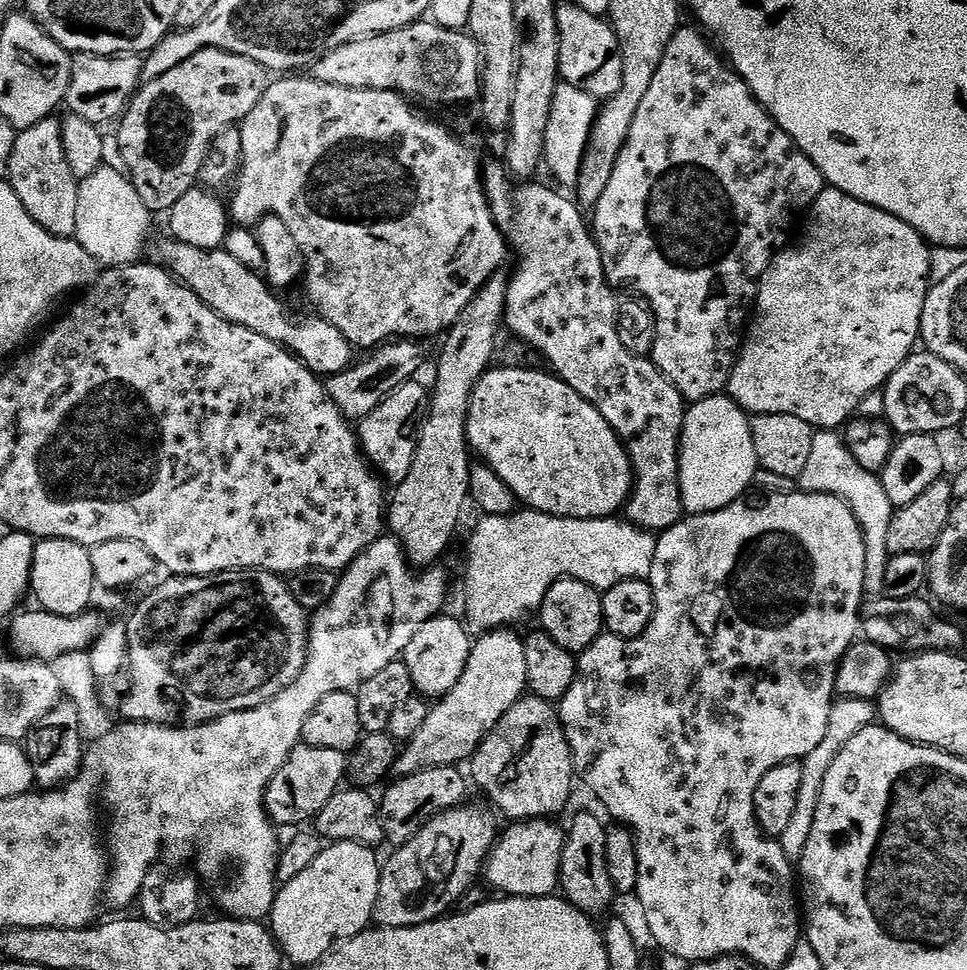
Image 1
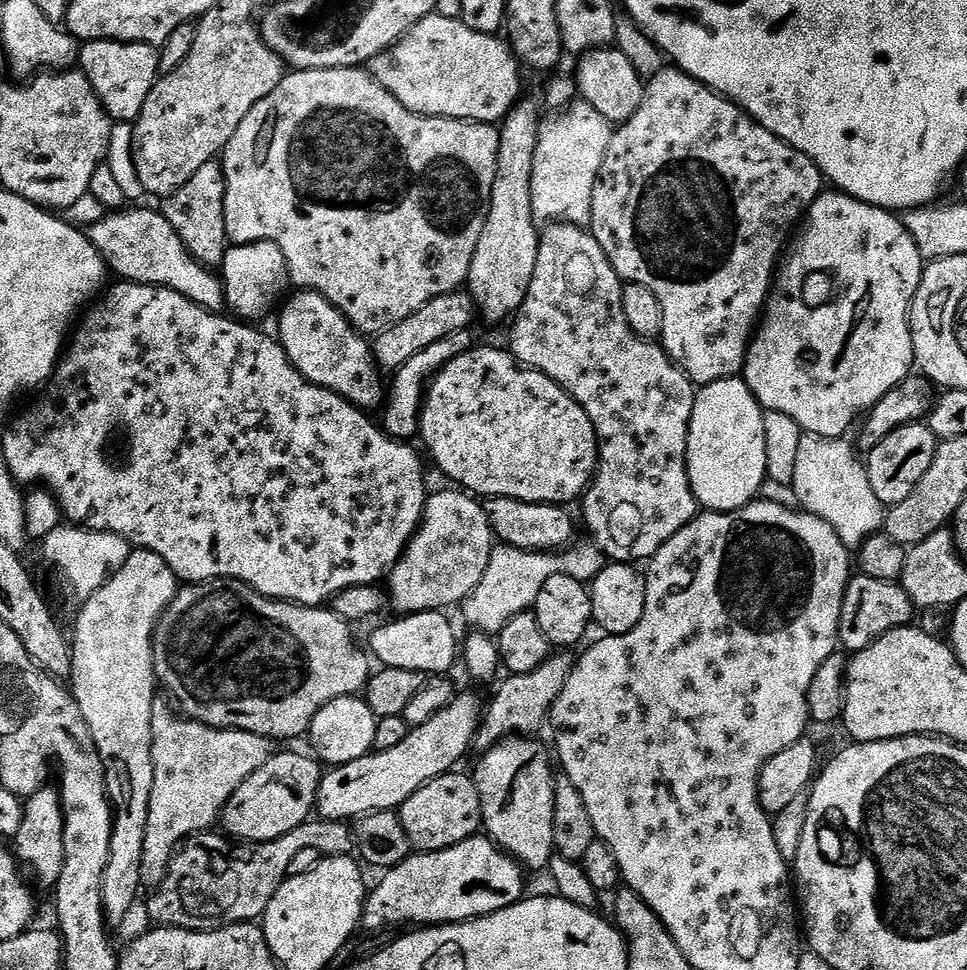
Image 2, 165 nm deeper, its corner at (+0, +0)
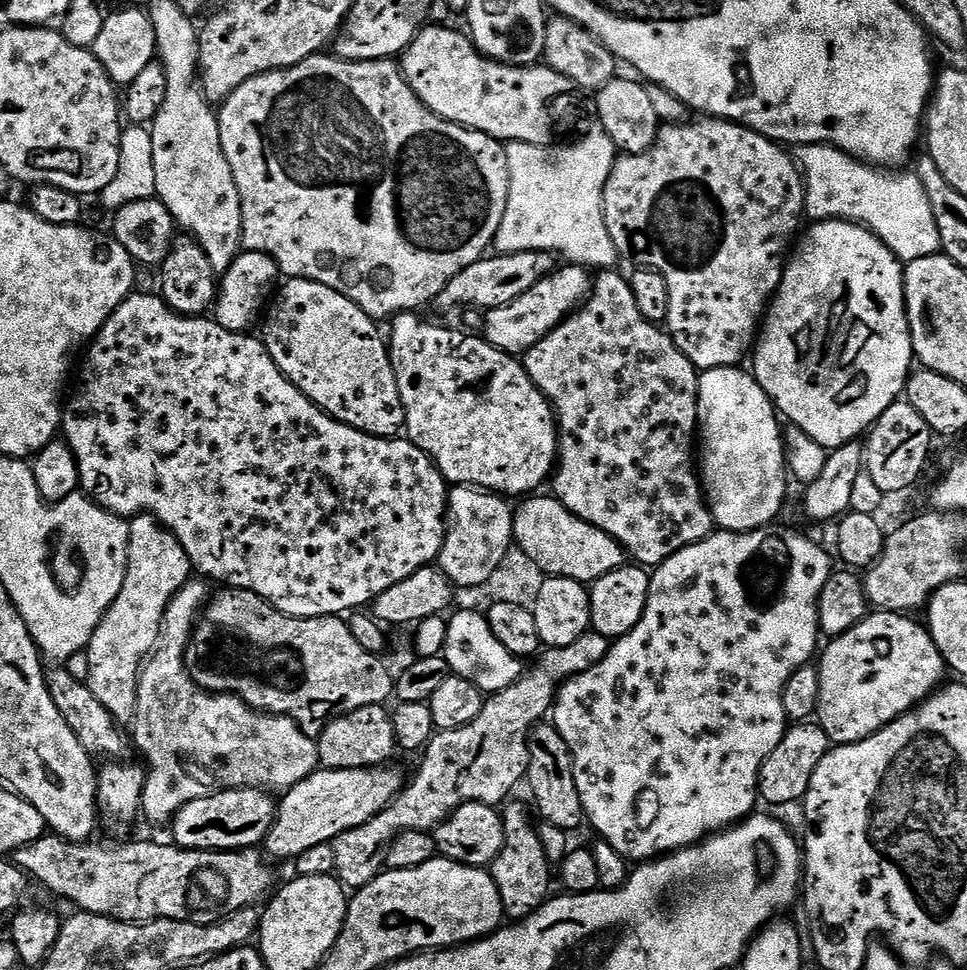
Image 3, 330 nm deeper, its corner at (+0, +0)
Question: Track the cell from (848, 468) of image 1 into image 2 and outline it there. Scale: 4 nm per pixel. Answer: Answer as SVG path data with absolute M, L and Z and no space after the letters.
M804 434L795 459L794 478L790 492L796 495L801 509L812 516L830 522L850 550L859 550L871 536L877 535L884 527L886 505L878 502L874 486L870 486L868 469L861 453L848 438L835 436L809 436Z

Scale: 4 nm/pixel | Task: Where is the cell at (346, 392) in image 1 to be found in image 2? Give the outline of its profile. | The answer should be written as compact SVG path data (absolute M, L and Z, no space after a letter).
M457 290L447 292L422 306L422 310L414 310L410 318L390 326L379 336L375 337L372 344L372 355L376 358L376 363L385 373L395 373L397 368L401 368L414 354L426 350L434 342L442 342L442 338L450 338L450 334L458 334L458 330L472 328L477 319L476 304L472 300L472 293L467 290Z

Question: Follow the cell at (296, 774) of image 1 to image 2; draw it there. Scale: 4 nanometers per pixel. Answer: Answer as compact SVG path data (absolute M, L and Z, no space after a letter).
M273 753L228 799L221 812L223 831L233 839L273 841L307 821L315 811L316 796L324 770L311 755Z

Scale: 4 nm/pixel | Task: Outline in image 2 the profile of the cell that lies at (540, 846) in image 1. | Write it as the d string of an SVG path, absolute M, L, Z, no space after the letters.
M484 834L471 836L466 842L458 842L458 846L450 846L441 852L410 854L401 864L387 869L381 876L384 877L377 882L376 889L373 892L371 889L364 901L363 931L380 932L383 928L461 924L464 920L477 920L480 916L506 910L506 906L518 903L525 895L525 869Z

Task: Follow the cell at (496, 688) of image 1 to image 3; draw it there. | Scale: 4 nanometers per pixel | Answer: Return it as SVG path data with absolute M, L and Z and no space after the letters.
M393 766L378 768L326 768L312 772L283 793L276 816L262 848L273 861L295 861L313 846L331 844L346 830L354 830L374 818L406 787L406 776Z

